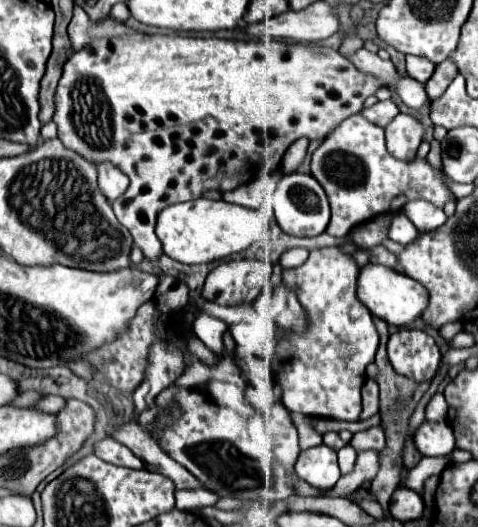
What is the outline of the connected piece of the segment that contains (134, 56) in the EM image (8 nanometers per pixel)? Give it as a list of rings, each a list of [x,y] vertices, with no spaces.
[[[149,35],[149,37],[119,37],[119,39],[101,39],[93,41],[89,49],[81,49],[81,53],[75,53],[69,57],[69,61],[63,65],[63,75],[57,85],[55,93],[55,115],[53,121],[57,123],[59,139],[61,143],[85,157],[87,161],[93,161],[93,165],[99,163],[113,163],[129,177],[129,189],[119,197],[119,201],[113,201],[113,211],[119,219],[119,223],[131,233],[133,243],[143,251],[147,259],[157,259],[161,255],[161,241],[157,241],[155,235],[155,221],[157,213],[171,203],[179,201],[193,201],[203,197],[207,191],[233,191],[241,185],[241,173],[245,169],[253,169],[259,153],[273,151],[273,169],[281,163],[283,153],[287,147],[297,141],[299,137],[307,139],[323,139],[327,137],[343,119],[359,113],[363,107],[363,101],[373,95],[381,87],[381,81],[377,77],[369,77],[367,73],[361,73],[355,69],[355,65],[345,59],[339,51],[319,45],[297,45],[297,43],[285,43],[285,41],[225,41],[225,39],[193,39],[193,37],[177,37],[177,35]]]

